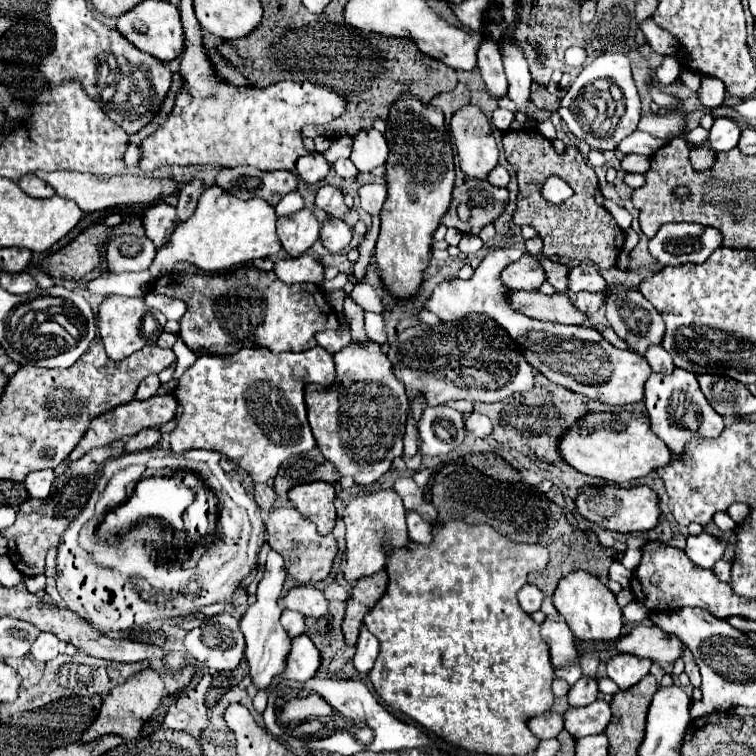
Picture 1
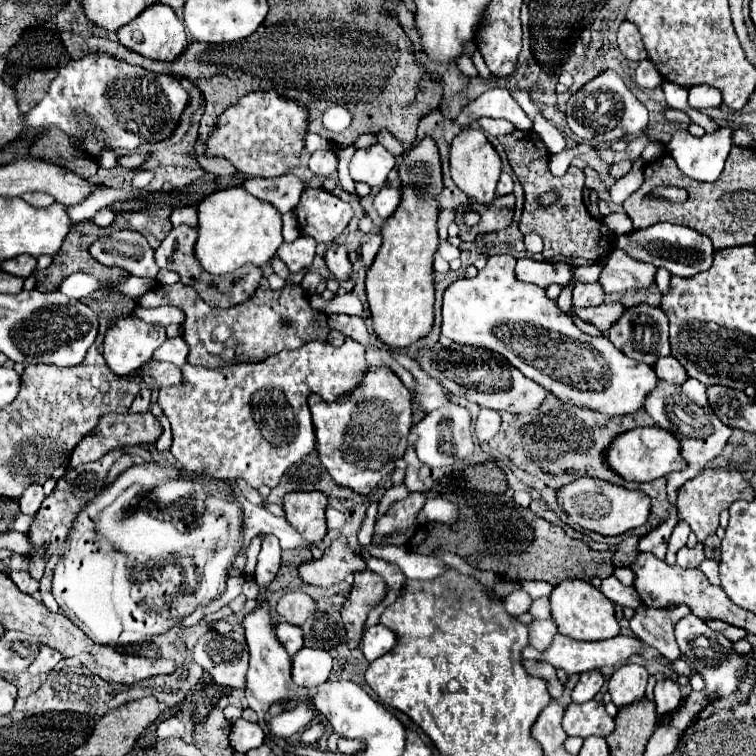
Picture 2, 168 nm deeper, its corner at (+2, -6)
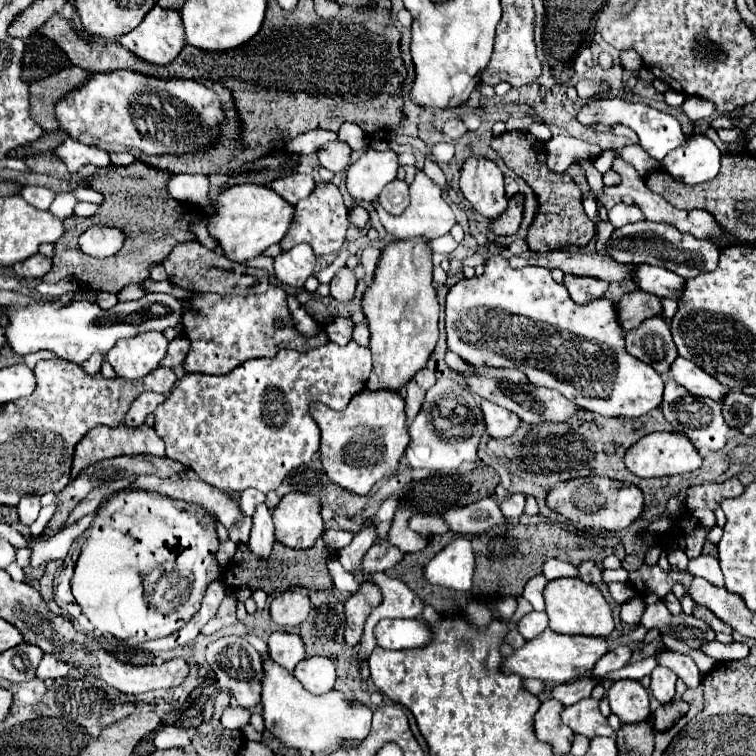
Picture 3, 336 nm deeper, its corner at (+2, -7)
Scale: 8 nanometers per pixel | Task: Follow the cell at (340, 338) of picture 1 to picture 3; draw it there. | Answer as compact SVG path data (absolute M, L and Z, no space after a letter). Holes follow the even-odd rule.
M334 318L332 322L328 322L324 326L330 342L336 342L340 346L344 346L352 340L352 328L354 328L354 324L348 318Z

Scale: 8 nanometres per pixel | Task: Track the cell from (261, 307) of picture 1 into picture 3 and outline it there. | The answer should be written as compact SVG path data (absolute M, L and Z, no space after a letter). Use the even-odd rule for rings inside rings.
M270 284L266 294L260 296L220 296L220 294L194 294L184 302L196 302L204 314L184 314L184 334L190 338L190 352L184 360L186 372L200 374L228 374L236 366L252 358L272 358L282 348L294 348L300 352L308 352L312 348L324 346L328 336L324 334L324 326L316 336L304 336L294 330L294 318L286 304L286 292L280 286ZM282 318L286 322L284 330L274 330L272 320Z

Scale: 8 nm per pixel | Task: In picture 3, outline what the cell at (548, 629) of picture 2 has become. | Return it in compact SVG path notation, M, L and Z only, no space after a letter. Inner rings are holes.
M530 612L530 614L526 614L518 622L518 632L526 640L532 640L532 638L540 636L546 628L548 628L548 616L546 616L546 612Z

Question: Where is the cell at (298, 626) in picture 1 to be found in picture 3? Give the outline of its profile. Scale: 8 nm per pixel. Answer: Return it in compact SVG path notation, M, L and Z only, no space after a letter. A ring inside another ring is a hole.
M272 632L272 636L268 638L268 648L270 648L272 660L278 662L280 666L284 666L288 672L292 672L296 668L296 664L306 658L304 642L298 634Z

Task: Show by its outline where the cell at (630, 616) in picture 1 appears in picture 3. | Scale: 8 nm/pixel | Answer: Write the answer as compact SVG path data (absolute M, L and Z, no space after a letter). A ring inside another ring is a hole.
M610 584L608 588L610 588L612 598L614 598L618 604L624 604L624 602L628 602L628 600L634 598L634 590L632 590L630 584Z

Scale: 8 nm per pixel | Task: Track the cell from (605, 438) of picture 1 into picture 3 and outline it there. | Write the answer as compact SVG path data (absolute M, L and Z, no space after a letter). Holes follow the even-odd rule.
M652 432L640 438L634 446L626 450L624 462L626 462L626 468L640 478L660 478L660 476L686 474L700 468L702 456L680 432Z

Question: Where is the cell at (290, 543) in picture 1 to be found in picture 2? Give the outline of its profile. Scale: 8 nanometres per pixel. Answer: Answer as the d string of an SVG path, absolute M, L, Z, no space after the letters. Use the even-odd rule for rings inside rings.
M334 541L332 547L310 563L300 565L300 577L308 585L330 587L340 581L346 581L356 571L366 571L368 565L362 555L356 555L344 541Z

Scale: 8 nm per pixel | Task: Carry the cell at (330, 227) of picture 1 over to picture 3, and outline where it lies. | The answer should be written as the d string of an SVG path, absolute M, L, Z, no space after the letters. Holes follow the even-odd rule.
M342 266L340 272L330 282L330 296L338 302L348 302L354 298L354 290L356 290L354 270L348 266Z

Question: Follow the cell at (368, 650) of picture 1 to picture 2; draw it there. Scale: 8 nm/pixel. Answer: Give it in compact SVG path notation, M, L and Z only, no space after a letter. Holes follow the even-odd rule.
M374 625L368 627L364 631L364 639L362 639L362 653L368 661L374 661L378 657L382 657L384 653L388 653L394 645L396 645L398 637L396 633L392 633L392 629L384 627L384 625Z

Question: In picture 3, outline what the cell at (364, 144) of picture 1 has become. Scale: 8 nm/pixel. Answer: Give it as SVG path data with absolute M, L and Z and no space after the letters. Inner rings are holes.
M368 150L354 164L350 164L346 188L352 198L362 198L372 202L378 198L380 190L396 178L396 170L398 170L398 160L394 150L386 152Z

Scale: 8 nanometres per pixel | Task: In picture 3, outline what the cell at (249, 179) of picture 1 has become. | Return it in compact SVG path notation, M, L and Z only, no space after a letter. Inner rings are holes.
M292 174L292 176L286 176L286 178L272 180L266 186L270 190L274 190L276 194L280 194L288 204L294 206L298 200L310 196L310 192L314 190L314 180L308 174Z

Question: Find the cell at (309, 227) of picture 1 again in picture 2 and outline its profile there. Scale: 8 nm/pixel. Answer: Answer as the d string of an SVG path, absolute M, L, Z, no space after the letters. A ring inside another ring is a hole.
M298 237L292 243L282 243L278 247L278 257L286 263L290 273L300 273L302 269L308 269L314 261L316 241L310 237Z

